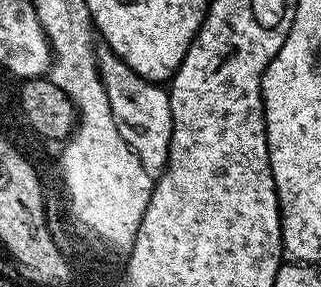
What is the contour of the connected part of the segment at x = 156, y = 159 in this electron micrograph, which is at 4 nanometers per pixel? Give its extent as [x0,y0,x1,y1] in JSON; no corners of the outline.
[98,52,172,179]

